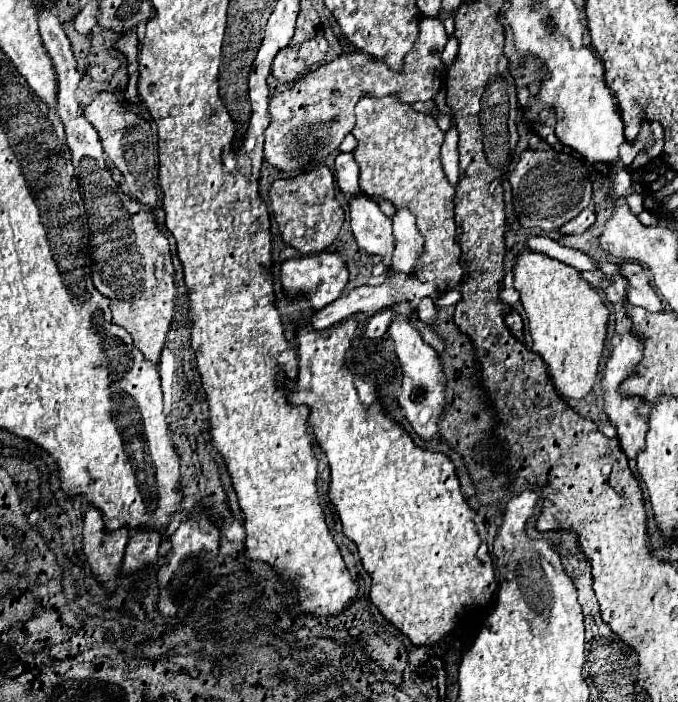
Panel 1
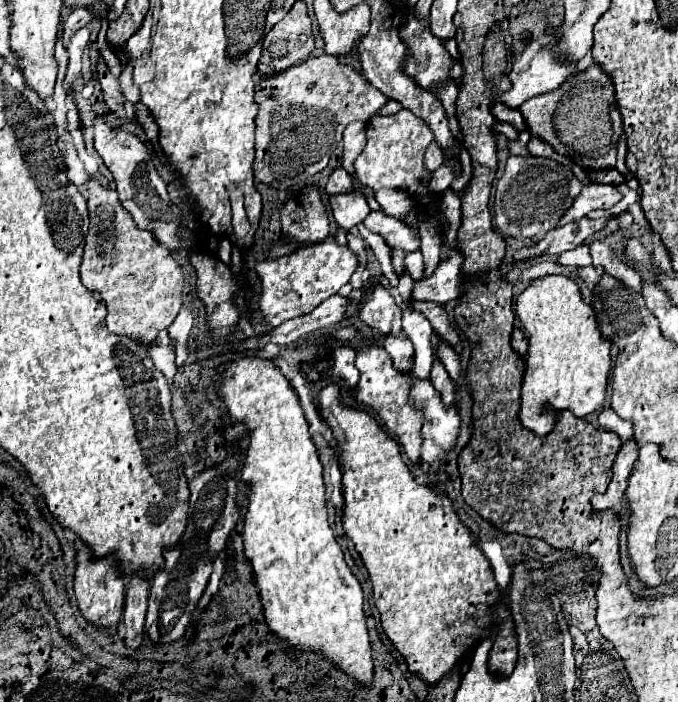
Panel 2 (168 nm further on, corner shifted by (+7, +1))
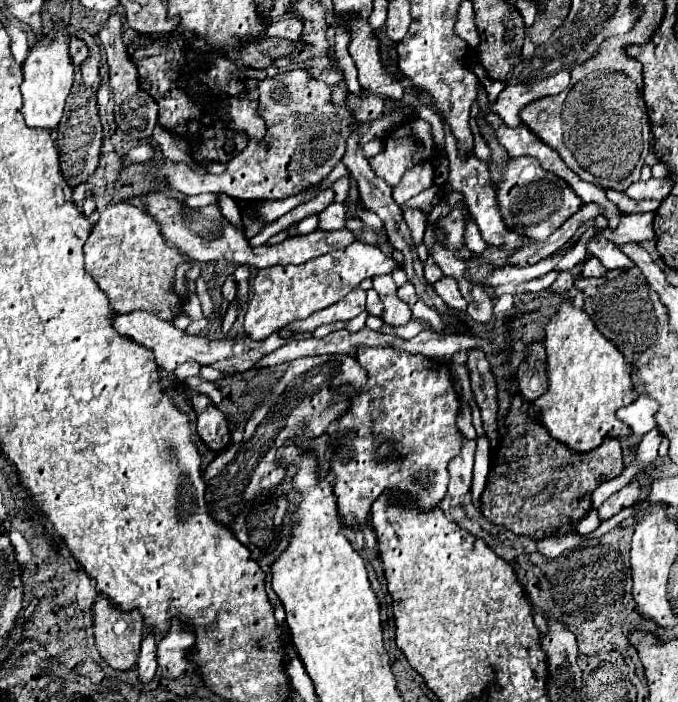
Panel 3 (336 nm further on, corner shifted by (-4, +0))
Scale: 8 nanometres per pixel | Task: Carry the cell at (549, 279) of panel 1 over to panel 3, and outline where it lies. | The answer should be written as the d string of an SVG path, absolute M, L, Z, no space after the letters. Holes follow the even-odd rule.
M571 302L561 304L545 332L549 390L539 396L531 408L551 438L575 452L589 452L593 444L603 444L605 438L629 436L629 426L619 422L615 412L635 402L637 394L631 380L631 366L625 364L615 344L603 338L591 318Z

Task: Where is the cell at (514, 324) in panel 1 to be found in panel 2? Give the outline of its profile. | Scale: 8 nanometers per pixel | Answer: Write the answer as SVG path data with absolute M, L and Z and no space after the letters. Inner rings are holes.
M520 329L512 331L512 347L516 349L516 353L520 353L522 357L526 357L526 349L528 349L528 341L524 337L524 333Z

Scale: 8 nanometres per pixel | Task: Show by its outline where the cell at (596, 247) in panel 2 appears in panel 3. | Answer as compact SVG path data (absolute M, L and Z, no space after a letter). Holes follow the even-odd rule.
M597 232L597 236L595 236L593 240L589 240L587 250L589 250L591 256L599 258L601 264L603 264L605 268L609 268L609 270L633 266L633 262L631 262L611 240L607 240L605 236L601 236L599 232Z

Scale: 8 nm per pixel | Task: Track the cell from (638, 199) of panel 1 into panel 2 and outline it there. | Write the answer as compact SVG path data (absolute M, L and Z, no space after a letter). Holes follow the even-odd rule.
M610 217L610 219L611 220L608 221L608 223L606 224L605 228L603 228L602 230L594 233L594 235L591 235L590 237L588 237L584 241L584 244L589 245L595 240L599 240L599 241L604 242L604 239L608 235L610 235L612 233L615 233L619 229L618 219L617 219L617 217Z

